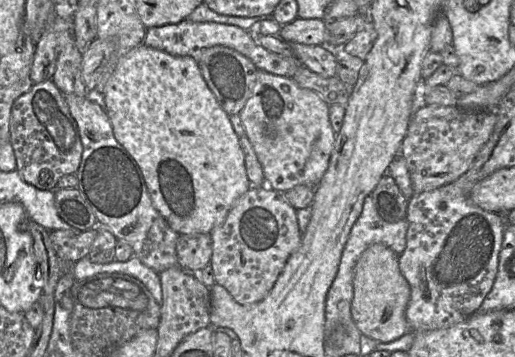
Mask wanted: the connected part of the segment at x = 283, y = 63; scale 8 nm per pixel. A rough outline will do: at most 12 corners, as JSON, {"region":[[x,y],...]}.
{"region":[[187,19],[146,29],[143,44],[197,63],[225,46],[257,69],[292,78],[301,65],[256,43],[253,31]]}

